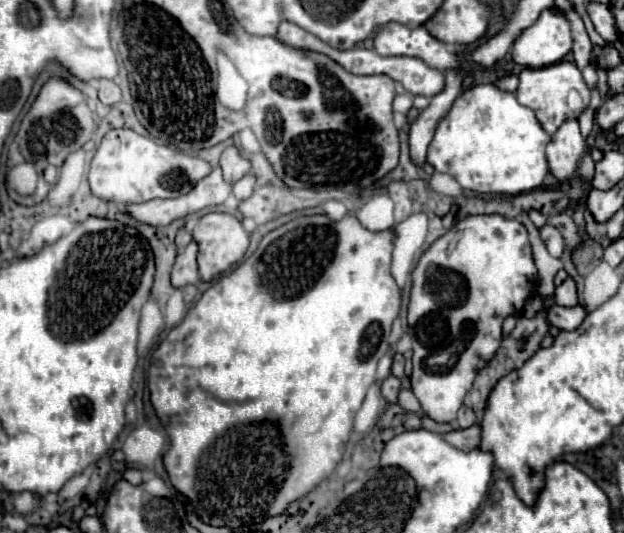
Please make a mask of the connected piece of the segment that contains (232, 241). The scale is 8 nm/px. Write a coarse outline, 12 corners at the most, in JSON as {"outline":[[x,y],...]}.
{"outline":[[205,214],[193,230],[205,282],[237,264],[249,234],[231,214]]}

